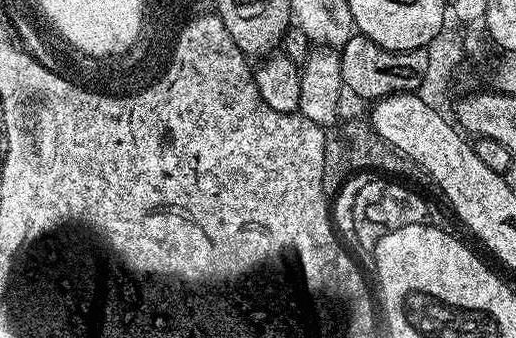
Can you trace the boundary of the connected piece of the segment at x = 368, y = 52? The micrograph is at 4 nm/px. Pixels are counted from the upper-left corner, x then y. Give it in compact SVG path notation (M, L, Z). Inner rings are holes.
M354 33L341 48L341 82L344 90L361 99L376 101L389 95L416 93L427 74L428 50L392 51L375 45L367 36Z

